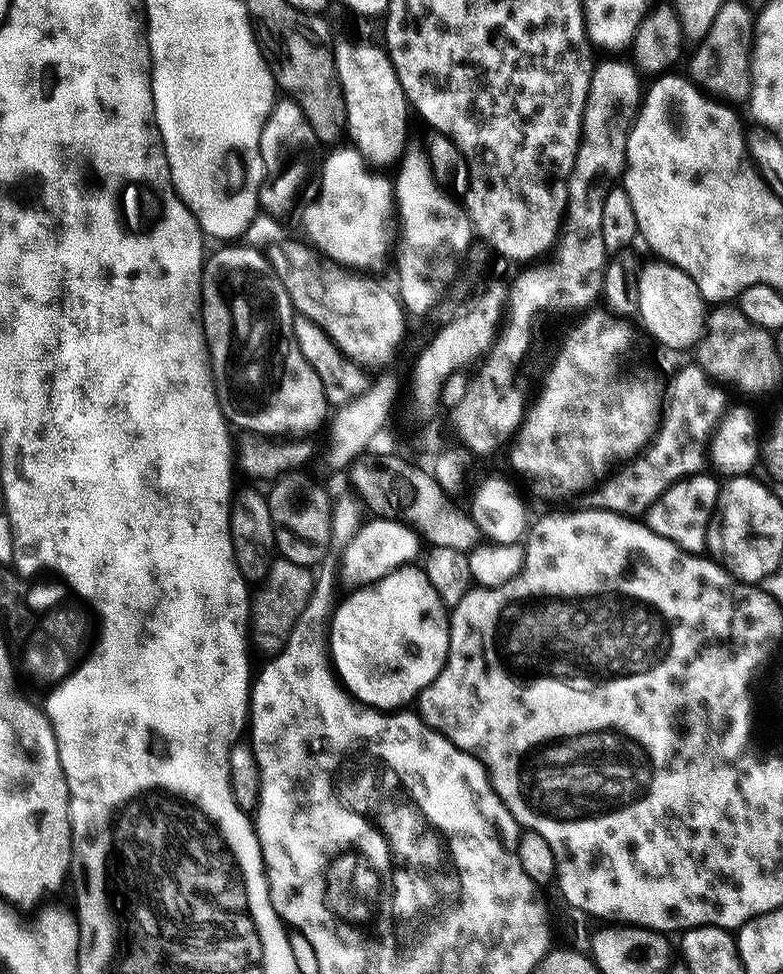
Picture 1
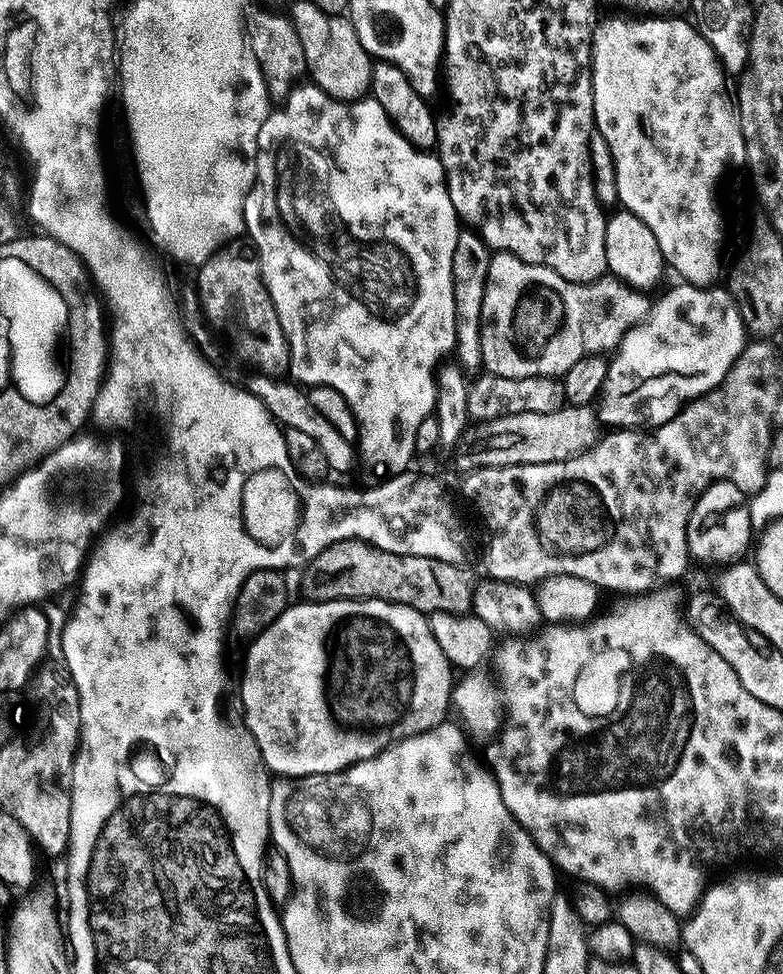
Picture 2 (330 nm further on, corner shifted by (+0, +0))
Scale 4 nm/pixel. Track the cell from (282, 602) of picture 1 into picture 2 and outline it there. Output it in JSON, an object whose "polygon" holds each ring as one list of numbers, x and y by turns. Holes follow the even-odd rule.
{"polygon":[[343,540,342,542,334,542,330,546,326,546,326,550,322,550,322,554,318,554,318,558,314,558,310,563,304,565,300,576,300,592,305,601,319,602,321,600,385,600,386,602,394,602,402,606,410,606,414,610,425,614,431,614,436,611,446,611,455,614,464,614,472,607,472,590,473,579,469,579,464,573,465,569,458,564,451,564,450,562,438,562,430,558,422,558,421,556,399,556,398,554,390,554,390,550,378,550,378,546,367,544,361,540]]}

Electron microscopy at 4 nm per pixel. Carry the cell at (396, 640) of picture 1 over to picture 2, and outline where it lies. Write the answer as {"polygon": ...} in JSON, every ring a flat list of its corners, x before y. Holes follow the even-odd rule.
{"polygon":[[321,600,299,603,288,606,272,625,247,645,249,648,248,657,244,660,244,677,240,680,240,700,244,703,244,720,248,723,245,724,246,730,256,739,260,757,269,773,280,778,330,774,349,768,366,758,374,758,383,748,388,748,407,736,422,734,445,723,447,716,444,715,450,712,452,702,454,667,431,632,429,617,425,613,385,600]]}

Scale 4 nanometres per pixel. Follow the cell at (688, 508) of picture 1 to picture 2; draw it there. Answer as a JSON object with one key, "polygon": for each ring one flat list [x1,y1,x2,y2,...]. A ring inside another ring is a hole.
{"polygon":[[725,480,711,484,698,498,690,514,686,530,688,555,700,564,720,564,727,566,745,559,754,544,754,525,750,518,750,507,746,503,746,494]]}

